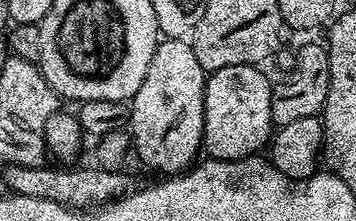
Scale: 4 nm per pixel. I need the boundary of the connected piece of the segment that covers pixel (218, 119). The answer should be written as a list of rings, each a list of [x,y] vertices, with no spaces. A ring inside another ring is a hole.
[[[234,66],[212,70],[205,88],[205,124],[203,144],[208,159],[232,162],[260,153],[273,137],[271,120],[272,79],[262,74],[259,66]]]

